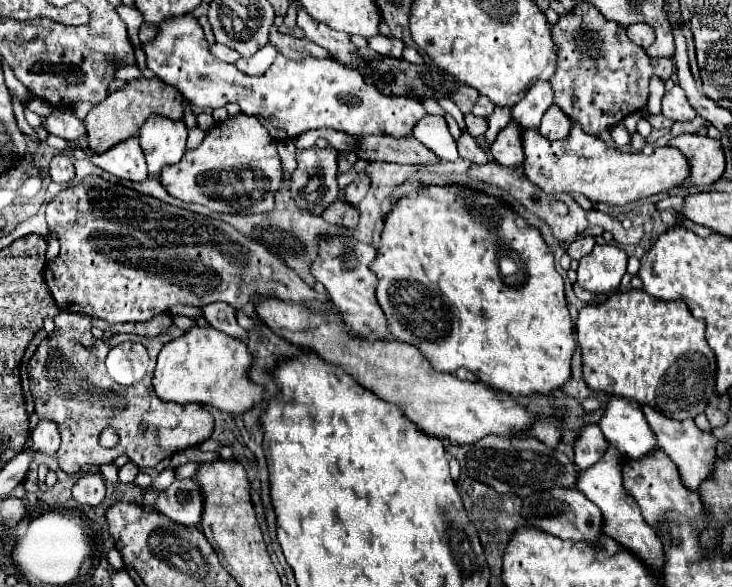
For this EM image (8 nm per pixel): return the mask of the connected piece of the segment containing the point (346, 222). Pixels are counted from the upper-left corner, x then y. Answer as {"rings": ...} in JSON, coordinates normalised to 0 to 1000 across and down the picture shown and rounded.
{"rings":[[[460,341],[452,354],[447,354],[447,361],[441,361],[439,371],[444,378],[449,378],[449,382],[458,382],[458,385],[466,385],[466,388],[477,388],[477,392],[488,388],[488,382],[490,382],[488,354],[480,354],[469,341]]]}

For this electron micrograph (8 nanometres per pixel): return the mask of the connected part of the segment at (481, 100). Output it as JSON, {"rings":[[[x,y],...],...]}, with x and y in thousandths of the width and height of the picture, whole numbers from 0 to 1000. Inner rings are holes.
{"rings":[[[654,164],[654,167],[652,167],[652,177],[646,181],[646,194],[649,194],[649,198],[660,198],[660,201],[663,201],[663,198],[671,198],[673,187],[676,187],[676,181],[673,181],[671,170],[665,170],[663,164]]]}

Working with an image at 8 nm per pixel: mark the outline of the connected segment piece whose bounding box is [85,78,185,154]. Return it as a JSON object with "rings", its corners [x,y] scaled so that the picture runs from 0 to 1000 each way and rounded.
{"rings":[[[193,133],[176,136],[165,153],[152,157],[141,174],[127,181],[116,201],[119,211],[119,245],[130,262],[141,262],[157,245],[176,239],[190,228],[190,218],[206,194],[231,198],[234,204],[250,204],[253,167],[236,147],[225,143],[217,133]]]}

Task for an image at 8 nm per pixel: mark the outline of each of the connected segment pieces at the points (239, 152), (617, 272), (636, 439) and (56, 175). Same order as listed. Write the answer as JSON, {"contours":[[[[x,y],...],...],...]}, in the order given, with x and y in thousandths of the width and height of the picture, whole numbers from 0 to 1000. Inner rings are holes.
{"contours":[[[[316,198],[288,218],[266,256],[255,256],[242,279],[223,286],[225,324],[250,341],[283,351],[299,365],[359,365],[373,358],[376,330],[387,317],[387,283],[378,245],[367,239],[365,218],[348,198]]],[[[816,416],[791,443],[788,484],[813,501],[840,497],[857,460],[857,433],[837,416]]],[[[835,678],[818,729],[835,760],[865,784],[876,784],[895,767],[903,767],[895,736],[876,702],[876,692],[857,678]]],[[[75,262],[67,283],[67,296],[78,313],[94,313],[102,303],[102,286],[92,262]]]]}

